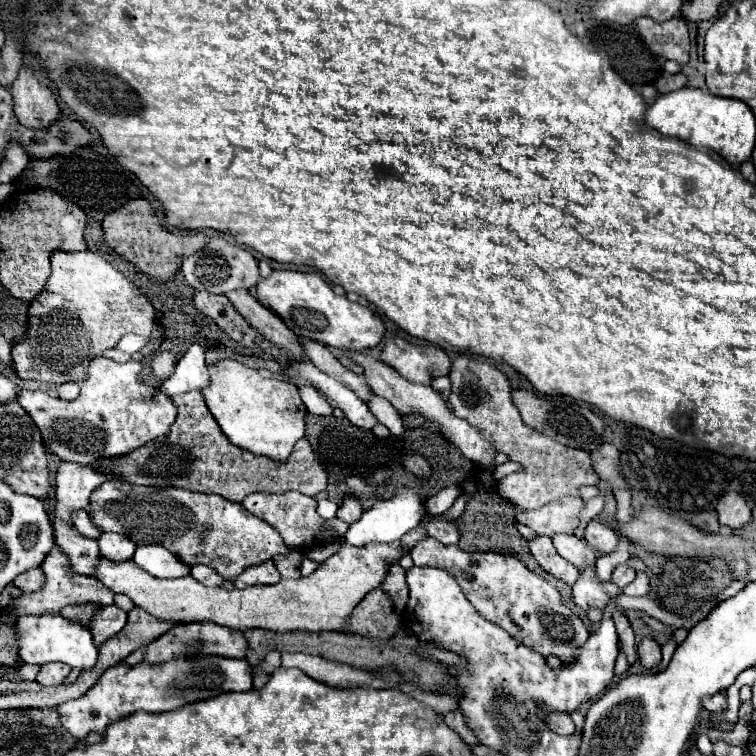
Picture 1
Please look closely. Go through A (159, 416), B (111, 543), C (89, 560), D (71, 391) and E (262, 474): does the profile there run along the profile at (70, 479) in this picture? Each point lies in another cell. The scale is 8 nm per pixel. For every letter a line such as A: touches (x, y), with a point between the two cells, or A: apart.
A: touches (78, 462)
B: apart
C: touches (61, 518)
D: apart
E: touches (107, 474)

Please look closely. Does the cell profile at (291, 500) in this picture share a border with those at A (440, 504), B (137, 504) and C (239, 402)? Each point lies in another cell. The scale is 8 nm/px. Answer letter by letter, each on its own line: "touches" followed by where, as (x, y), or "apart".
A: apart
B: touches (271, 527)
C: apart

